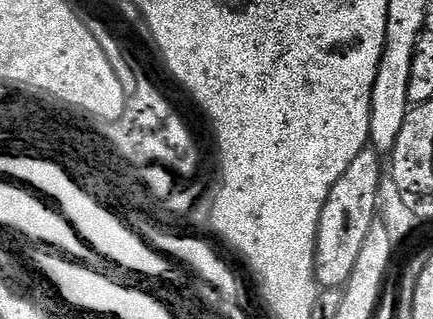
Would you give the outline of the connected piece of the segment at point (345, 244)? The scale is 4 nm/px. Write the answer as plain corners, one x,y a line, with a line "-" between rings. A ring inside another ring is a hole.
367,146
352,166
340,174
340,182
332,186
328,194
328,202
324,202
324,210
320,214
318,241
314,251
314,274
323,289
341,289
348,282
352,270
356,266
356,258
360,258
360,250
364,246
364,238
374,228
378,212
378,191
384,180
384,160
373,147

